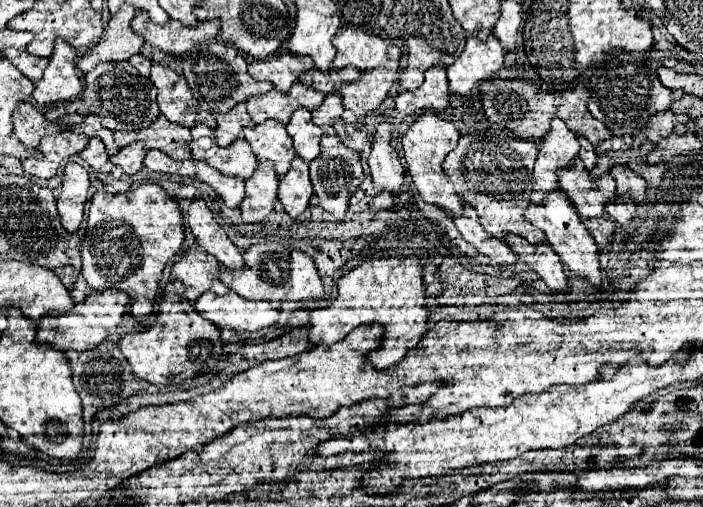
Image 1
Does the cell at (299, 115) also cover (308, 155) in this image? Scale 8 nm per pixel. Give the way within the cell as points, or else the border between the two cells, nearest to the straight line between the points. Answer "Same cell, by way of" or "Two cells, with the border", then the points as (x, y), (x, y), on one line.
Same cell, by way of (304, 135)

